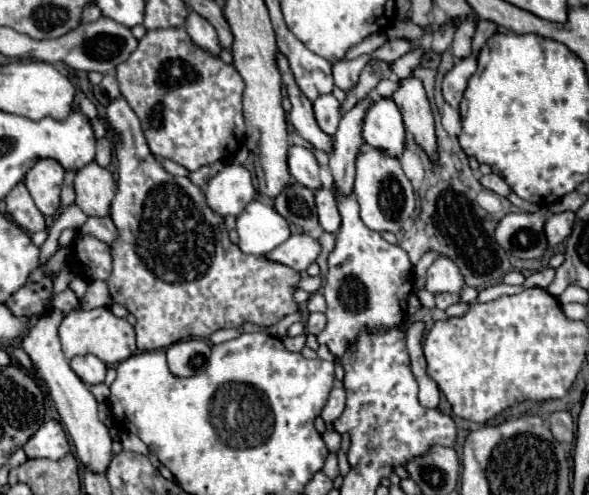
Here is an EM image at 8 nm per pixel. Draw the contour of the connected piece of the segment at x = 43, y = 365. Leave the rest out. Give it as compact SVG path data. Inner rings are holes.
M51 309L49 313L41 315L37 319L37 323L29 329L29 333L21 339L21 347L31 357L31 361L37 365L39 379L43 379L47 383L49 397L55 403L55 407L57 407L57 411L61 415L61 423L65 425L69 437L71 437L71 443L77 449L75 453L77 453L79 461L85 465L87 471L105 475L107 469L109 469L109 463L111 463L111 455L113 455L111 453L111 443L113 441L111 441L109 429L97 417L99 411L97 411L95 397L91 395L89 387L71 371L69 361L61 351L57 329L59 329L63 317L65 315L59 309Z

